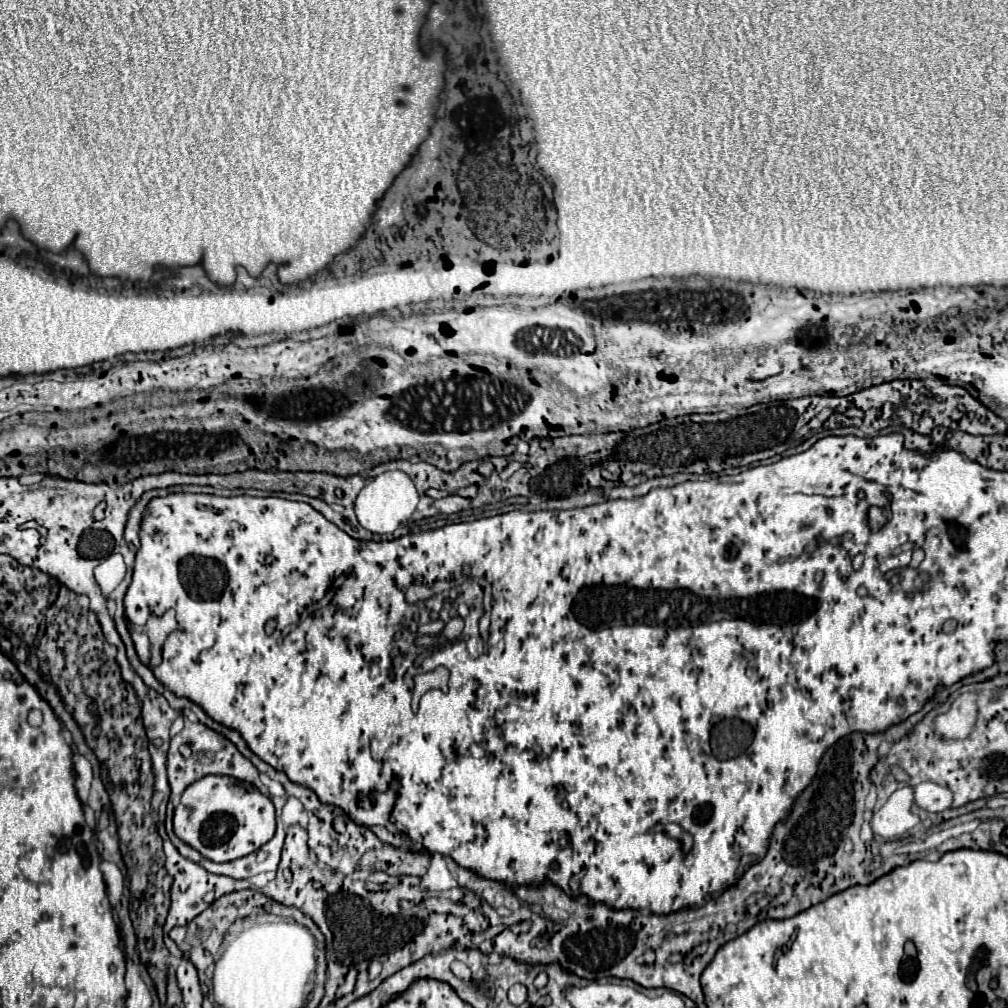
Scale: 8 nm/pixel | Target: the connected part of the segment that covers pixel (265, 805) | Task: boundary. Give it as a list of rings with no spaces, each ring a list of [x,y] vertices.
[[[206,775],[192,783],[174,811],[174,833],[216,863],[234,861],[258,851],[276,833],[276,809],[258,787],[226,775]]]

